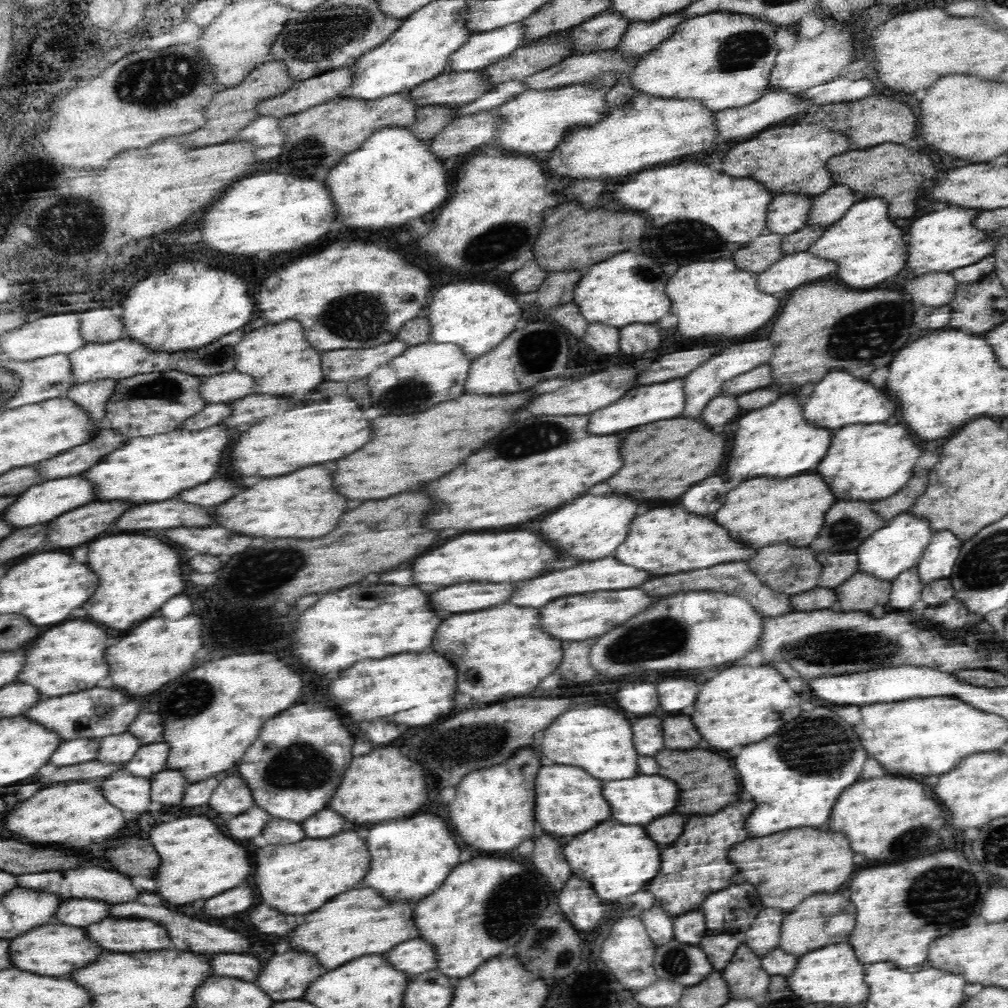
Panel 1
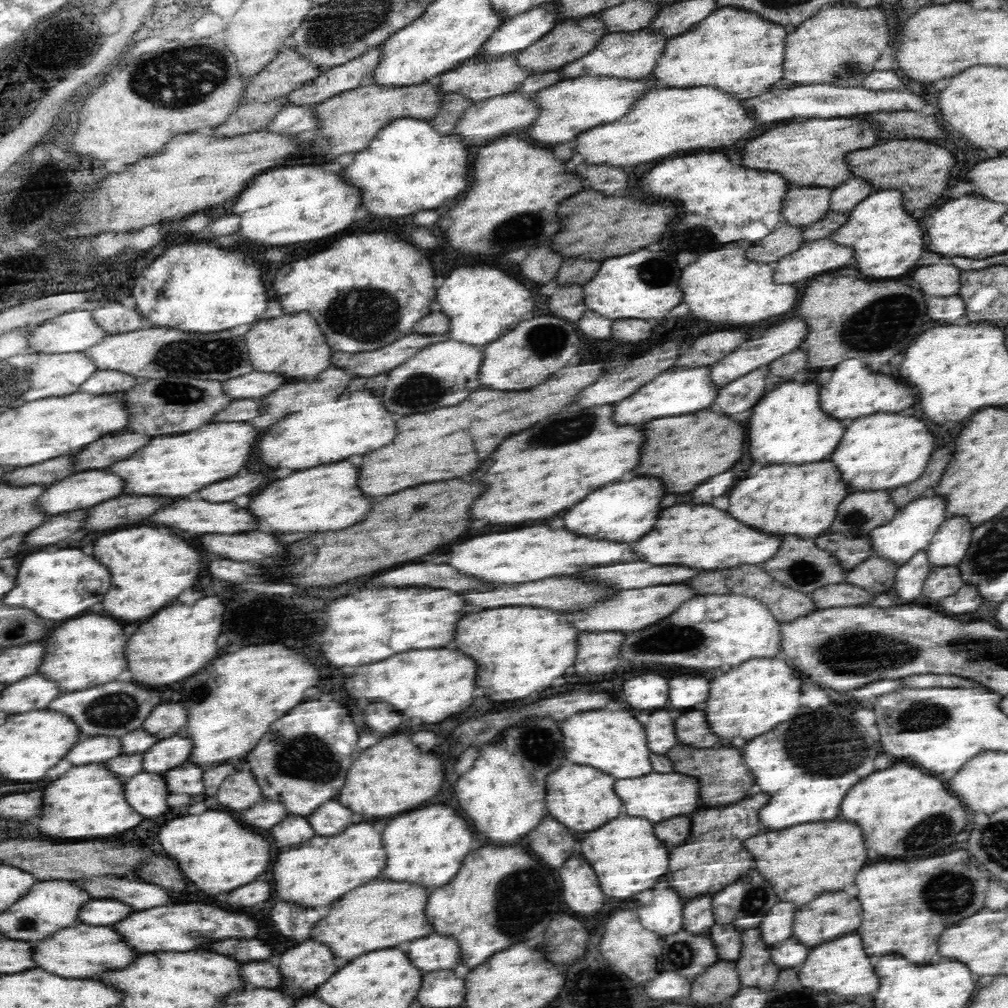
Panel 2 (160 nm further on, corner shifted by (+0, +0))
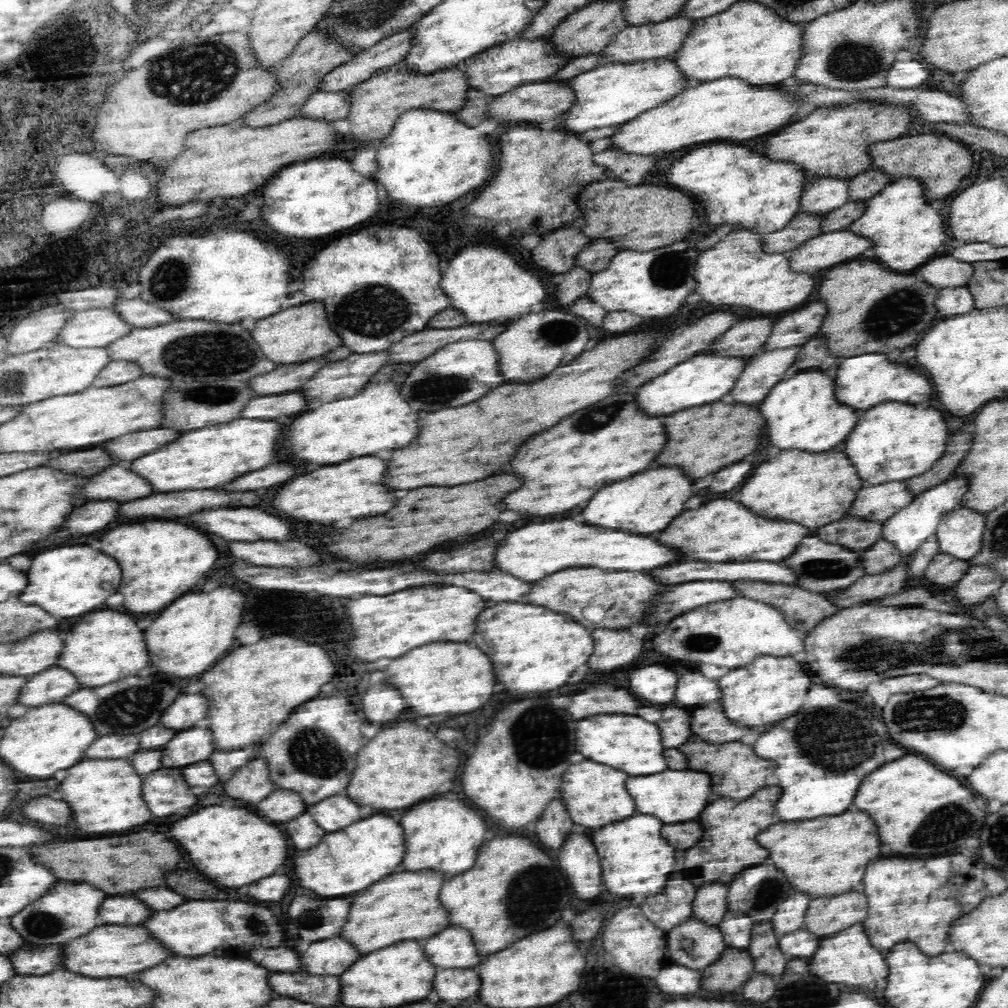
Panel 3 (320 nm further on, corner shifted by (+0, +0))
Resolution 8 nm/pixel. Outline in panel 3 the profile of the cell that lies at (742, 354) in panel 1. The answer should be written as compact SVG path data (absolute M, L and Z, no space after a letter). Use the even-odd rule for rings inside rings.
M818 300L808 302L807 306L802 306L800 310L783 316L772 326L772 332L766 340L766 344L756 350L752 356L742 357L744 363L756 354L762 351L772 350L775 348L787 348L806 344L811 338L818 335L818 330L822 326L822 320L826 318L826 306Z

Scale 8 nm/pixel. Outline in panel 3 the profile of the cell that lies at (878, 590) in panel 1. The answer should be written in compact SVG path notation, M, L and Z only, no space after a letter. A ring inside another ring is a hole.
M884 538L878 540L864 551L862 563L864 574L876 574L896 566L902 560L902 553L894 543Z

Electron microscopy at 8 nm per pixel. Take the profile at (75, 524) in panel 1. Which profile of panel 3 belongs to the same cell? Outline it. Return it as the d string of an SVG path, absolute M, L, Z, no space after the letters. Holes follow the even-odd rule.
M190 490L190 492L170 492L170 494L154 494L148 498L140 498L134 502L122 502L120 506L120 518L174 518L174 516L186 516L196 514L198 510L214 510L214 506L256 506L264 502L264 496L258 492L226 492L226 490Z

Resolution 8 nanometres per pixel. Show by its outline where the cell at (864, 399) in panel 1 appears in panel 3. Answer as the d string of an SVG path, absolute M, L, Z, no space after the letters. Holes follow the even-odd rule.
M861 354L845 358L834 373L834 400L856 410L868 410L888 401L920 404L930 400L932 392L934 388L922 370L908 368L903 362L890 362L886 354Z

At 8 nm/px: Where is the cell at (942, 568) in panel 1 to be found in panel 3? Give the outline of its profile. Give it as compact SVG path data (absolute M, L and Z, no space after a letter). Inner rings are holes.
M959 505L946 513L938 525L938 550L968 561L978 554L985 530L986 515Z

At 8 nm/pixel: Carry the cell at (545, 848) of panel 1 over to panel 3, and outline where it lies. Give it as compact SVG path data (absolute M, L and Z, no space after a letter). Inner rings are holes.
M554 798L535 824L538 824L536 834L539 846L542 844L552 850L558 850L564 844L574 826L572 818L566 814L566 806L562 806L562 798Z

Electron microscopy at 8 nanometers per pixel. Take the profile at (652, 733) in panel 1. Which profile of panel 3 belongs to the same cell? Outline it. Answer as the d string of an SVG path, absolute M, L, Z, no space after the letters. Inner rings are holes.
M674 706L664 708L664 714L658 720L658 728L662 730L664 748L678 748L682 746L682 742L686 742L692 736L690 718L692 714L684 708L674 708Z

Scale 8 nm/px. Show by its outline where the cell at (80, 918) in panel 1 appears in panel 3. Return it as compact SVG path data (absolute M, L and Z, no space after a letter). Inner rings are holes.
M112 896L100 906L100 918L106 924L142 924L150 918L152 910L146 910L142 902L130 896Z

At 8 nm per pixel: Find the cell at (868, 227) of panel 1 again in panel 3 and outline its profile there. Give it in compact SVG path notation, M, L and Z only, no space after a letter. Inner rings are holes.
M900 177L869 198L862 217L848 227L855 235L870 238L868 241L870 244L874 242L876 250L873 258L894 272L916 270L916 266L934 258L934 252L938 252L940 246L944 246L948 240L942 210L932 208L922 191L923 183L916 177Z

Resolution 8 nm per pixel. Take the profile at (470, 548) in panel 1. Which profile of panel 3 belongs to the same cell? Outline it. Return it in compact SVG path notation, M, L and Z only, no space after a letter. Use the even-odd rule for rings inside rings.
M548 520L534 522L524 528L514 530L498 548L496 562L502 572L508 572L516 578L536 582L544 576L550 576L564 568L578 566L594 567L607 571L634 571L662 568L676 564L680 558L674 550L666 550L652 536L636 536L620 530L602 530L598 526L578 524L574 520Z

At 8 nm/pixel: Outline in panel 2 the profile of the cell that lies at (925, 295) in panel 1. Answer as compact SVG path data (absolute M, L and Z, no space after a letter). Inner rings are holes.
M938 263L916 267L912 274L918 286L916 288L924 292L925 297L948 297L956 296L960 293L962 283L960 283L961 272L952 263Z

